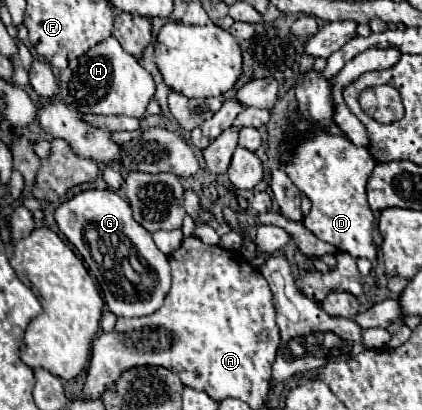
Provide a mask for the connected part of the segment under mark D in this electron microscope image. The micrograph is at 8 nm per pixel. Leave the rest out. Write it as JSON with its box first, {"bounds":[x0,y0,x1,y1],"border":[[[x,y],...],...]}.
{"bounds":[281,133,377,259],"border":[[[315,133],[309,139],[301,141],[301,145],[293,151],[293,157],[281,169],[291,177],[291,181],[303,191],[313,207],[309,215],[305,215],[303,225],[321,241],[327,241],[337,247],[337,251],[345,251],[351,257],[359,259],[375,259],[377,249],[371,239],[373,231],[373,211],[367,205],[365,185],[375,167],[375,159],[367,149],[355,147],[341,135]]]}

